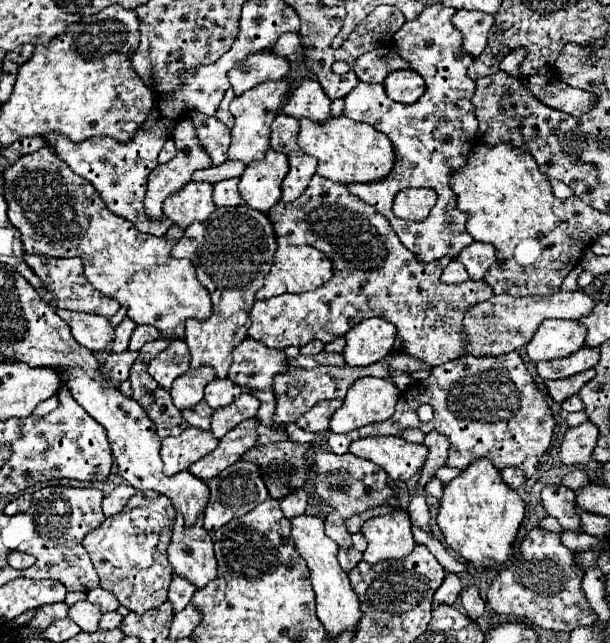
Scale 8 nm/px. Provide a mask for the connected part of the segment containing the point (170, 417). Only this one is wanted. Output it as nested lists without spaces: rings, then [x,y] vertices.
[[[156,339],[152,343],[146,343],[140,349],[140,355],[130,369],[130,383],[132,383],[132,399],[136,399],[148,413],[148,417],[156,425],[158,437],[168,435],[180,435],[188,423],[182,419],[180,411],[174,407],[170,393],[162,389],[146,371],[152,357],[162,353],[170,345],[168,339]]]

